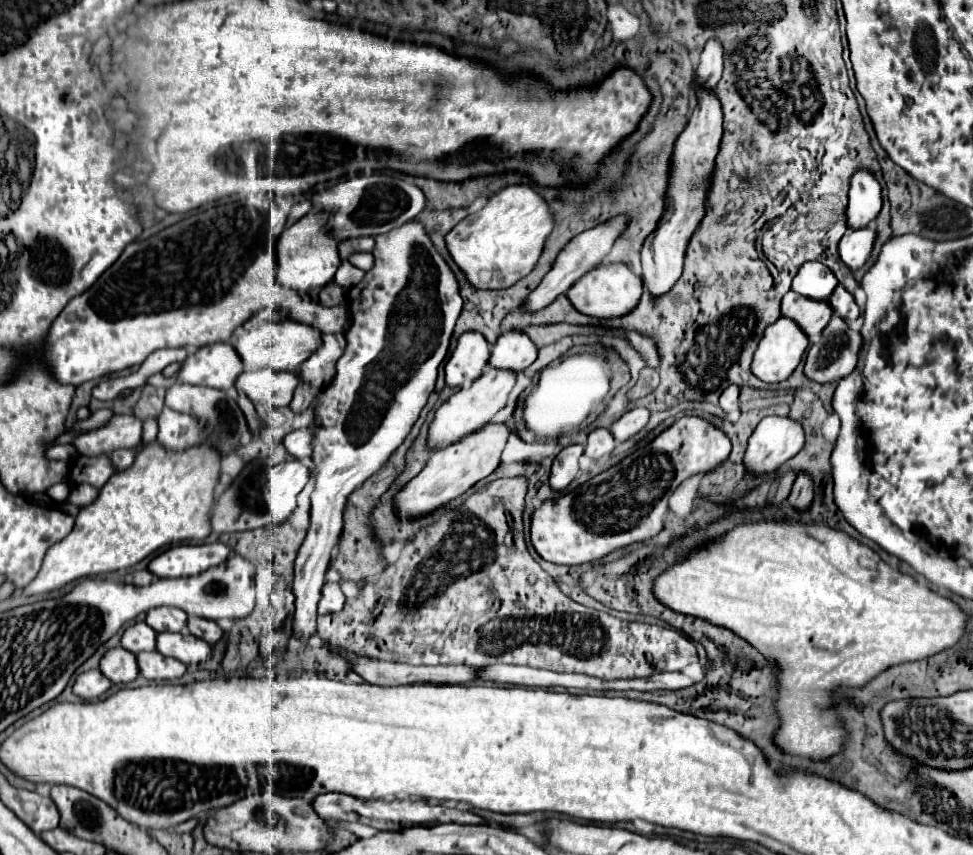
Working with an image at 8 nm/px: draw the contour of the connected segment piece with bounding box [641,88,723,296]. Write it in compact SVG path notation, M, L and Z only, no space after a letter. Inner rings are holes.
M697 88L697 104L689 116L685 130L679 134L671 162L669 162L669 186L665 192L665 210L655 228L647 236L641 248L641 262L643 262L643 284L645 288L659 296L669 292L683 272L683 258L687 244L701 224L705 216L705 200L711 188L711 174L715 170L715 156L719 152L719 142L723 134L723 112L717 96L703 88Z

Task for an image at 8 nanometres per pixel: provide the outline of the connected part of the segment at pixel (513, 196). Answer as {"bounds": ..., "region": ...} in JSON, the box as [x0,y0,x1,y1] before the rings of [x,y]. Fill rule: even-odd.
{"bounds":[447,184,555,288],"region":[[[513,184],[491,196],[485,208],[461,220],[447,234],[447,248],[473,286],[509,288],[535,268],[553,224],[555,216],[547,200],[529,184]]]}

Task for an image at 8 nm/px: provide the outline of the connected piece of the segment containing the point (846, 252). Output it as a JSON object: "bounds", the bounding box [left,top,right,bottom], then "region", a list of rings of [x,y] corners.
{"bounds":[839,224,877,270],"region":[[[869,224],[867,228],[859,228],[859,230],[847,230],[847,234],[839,242],[841,260],[851,270],[861,268],[867,262],[867,258],[871,256],[875,238],[877,238],[877,230],[873,224]]]}

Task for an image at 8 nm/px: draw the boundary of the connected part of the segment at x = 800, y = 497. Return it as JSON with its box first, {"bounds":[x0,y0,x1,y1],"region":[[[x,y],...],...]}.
{"bounds":[789,472,813,510],"region":[[[797,472],[797,480],[793,484],[789,504],[803,510],[811,504],[813,500],[813,478],[807,472]]]}

